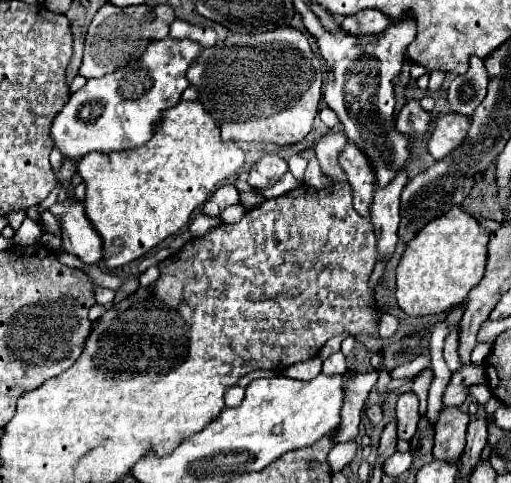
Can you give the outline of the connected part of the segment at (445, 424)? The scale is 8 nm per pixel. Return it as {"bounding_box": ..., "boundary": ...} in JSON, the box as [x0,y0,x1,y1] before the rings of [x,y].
{"bounding_box":[434,407,468,463],"boundary":[[[452,407],[440,411],[440,419],[436,423],[436,435],[434,435],[434,459],[456,463],[464,451],[466,429],[468,429],[466,413]]]}

